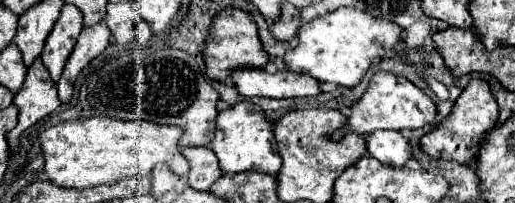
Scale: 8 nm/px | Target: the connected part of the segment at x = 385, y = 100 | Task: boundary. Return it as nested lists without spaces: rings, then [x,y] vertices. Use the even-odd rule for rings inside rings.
[[[386,71],[374,73],[366,93],[350,109],[352,109],[352,115],[348,117],[348,123],[344,129],[350,129],[350,131],[364,135],[364,137],[378,131],[378,129],[394,129],[394,131],[420,129],[424,125],[434,123],[438,117],[436,103],[432,101],[432,97],[428,93],[418,89],[406,77],[398,77],[398,75],[392,75]]]

